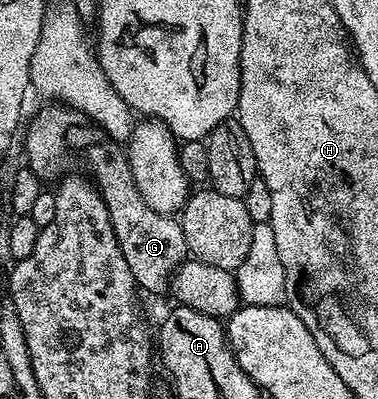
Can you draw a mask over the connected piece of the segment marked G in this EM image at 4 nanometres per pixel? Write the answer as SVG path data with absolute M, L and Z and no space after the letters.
M102 138L98 144L90 143L84 149L84 163L92 183L107 206L117 245L121 247L123 258L127 258L127 266L138 289L142 293L150 292L153 296L161 296L164 292L166 295L177 267L184 264L189 256L187 238L183 238L180 219L147 206L136 188L129 160L120 143L108 138Z

